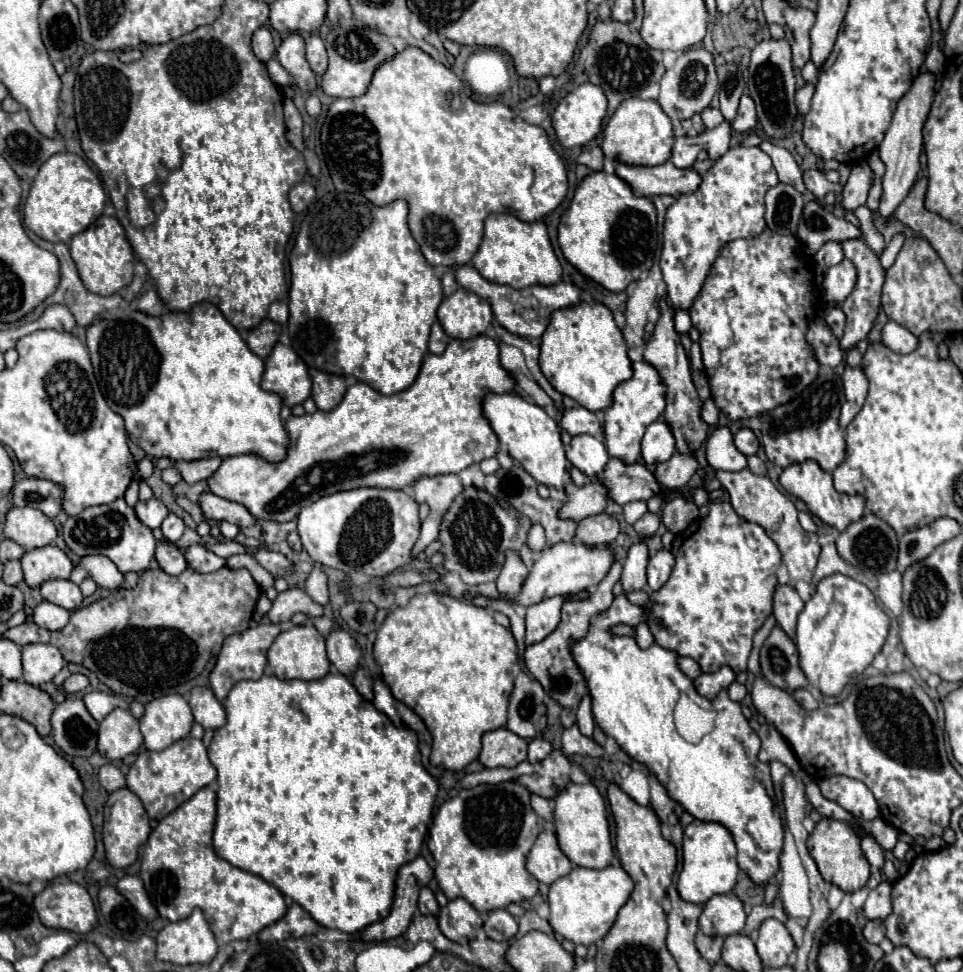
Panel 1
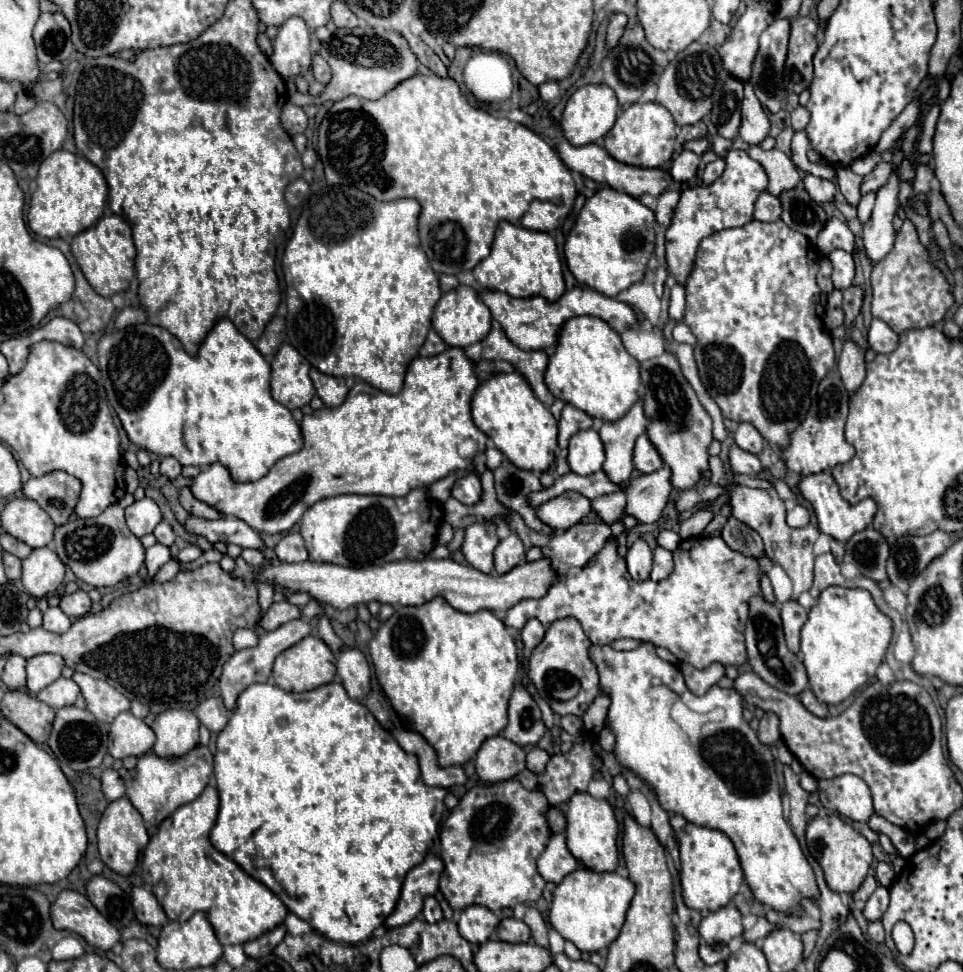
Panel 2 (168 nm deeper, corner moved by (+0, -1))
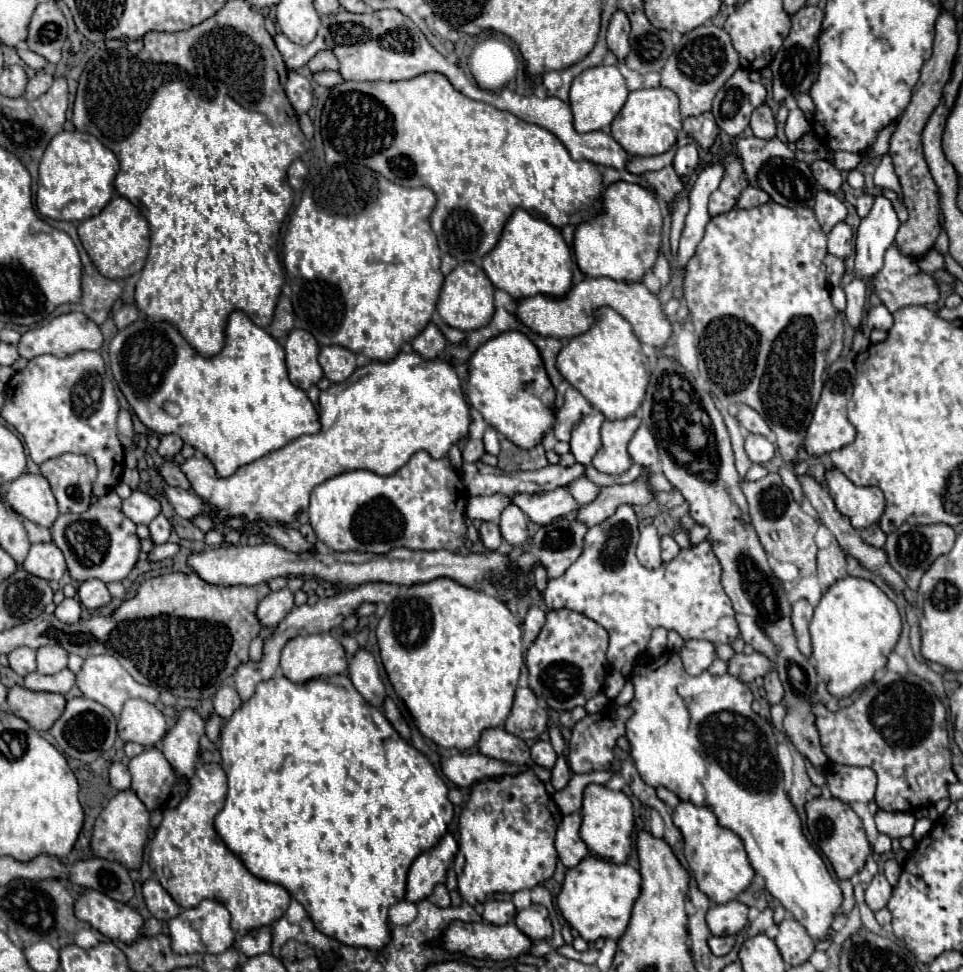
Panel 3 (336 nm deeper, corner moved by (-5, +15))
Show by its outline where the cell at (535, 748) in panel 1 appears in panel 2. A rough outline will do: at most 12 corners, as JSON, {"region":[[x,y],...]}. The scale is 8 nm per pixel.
{"region":[[532,748],[526,768],[534,774],[544,772],[550,756],[542,748]]}

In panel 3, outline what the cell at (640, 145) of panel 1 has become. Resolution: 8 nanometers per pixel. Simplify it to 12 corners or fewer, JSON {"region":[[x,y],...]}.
{"region":[[669,88],[629,94],[611,136],[633,156],[667,152],[681,132]]}

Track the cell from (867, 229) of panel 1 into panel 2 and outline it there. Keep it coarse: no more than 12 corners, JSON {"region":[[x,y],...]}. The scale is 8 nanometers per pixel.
{"region":[[838,168],[838,188],[856,206],[860,202],[862,176],[850,168]]}

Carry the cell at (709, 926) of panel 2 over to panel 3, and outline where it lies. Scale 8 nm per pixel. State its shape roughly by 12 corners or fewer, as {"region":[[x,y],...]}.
{"region":[[739,900],[715,904],[707,924],[715,936],[737,934],[747,924]]}

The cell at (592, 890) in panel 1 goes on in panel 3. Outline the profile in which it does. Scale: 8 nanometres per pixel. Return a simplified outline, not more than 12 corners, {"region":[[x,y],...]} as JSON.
{"region":[[587,856],[557,906],[587,942],[617,940],[641,892],[633,866]]}

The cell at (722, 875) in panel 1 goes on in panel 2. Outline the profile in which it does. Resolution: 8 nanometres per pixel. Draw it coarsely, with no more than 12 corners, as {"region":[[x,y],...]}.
{"region":[[686,824],[676,838],[686,906],[714,912],[744,882],[732,840]]}

